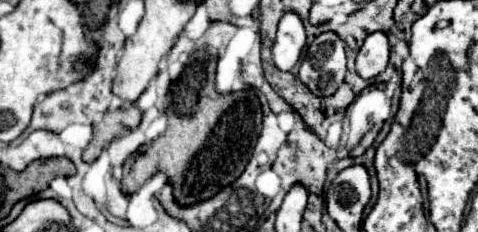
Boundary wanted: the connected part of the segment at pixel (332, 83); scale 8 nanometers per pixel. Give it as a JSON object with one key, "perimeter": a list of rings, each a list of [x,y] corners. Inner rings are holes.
{"perimeter":[[[335,32],[319,34],[309,44],[297,78],[317,96],[331,96],[345,78],[345,44]]]}

